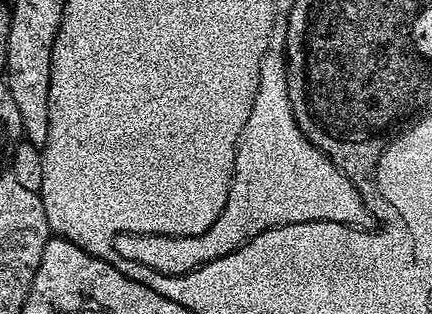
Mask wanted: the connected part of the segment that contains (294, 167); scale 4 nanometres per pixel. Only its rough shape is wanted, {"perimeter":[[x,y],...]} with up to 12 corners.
{"perimeter":[[282,119],[245,127],[228,203],[204,237],[122,237],[179,277],[281,225],[373,230],[360,191]]}

